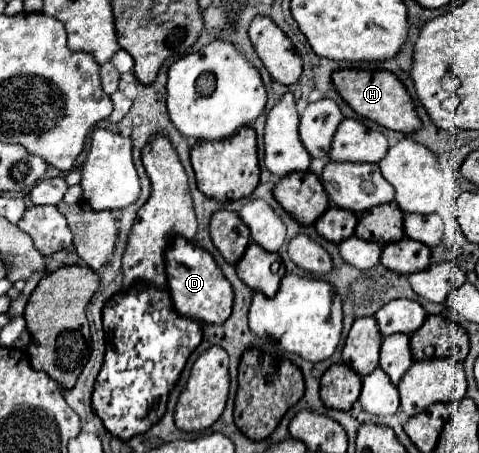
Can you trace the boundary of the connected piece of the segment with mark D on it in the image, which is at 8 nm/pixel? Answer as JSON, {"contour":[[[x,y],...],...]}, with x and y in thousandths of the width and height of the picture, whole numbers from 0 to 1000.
{"contour":[[[365,532],[344,558],[344,598],[361,678],[378,700],[420,709],[428,717],[466,717],[478,704],[486,678],[486,638],[436,558],[395,541],[395,532]]]}

